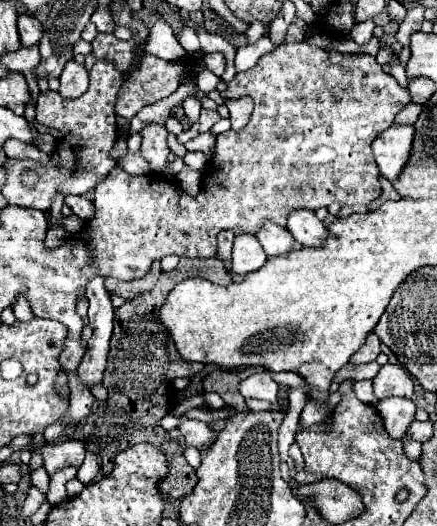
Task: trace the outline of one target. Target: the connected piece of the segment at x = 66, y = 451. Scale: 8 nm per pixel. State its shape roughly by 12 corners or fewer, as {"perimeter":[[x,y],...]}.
{"perimeter":[[81,440],[61,444],[31,444],[53,476],[65,466],[81,466]]}

